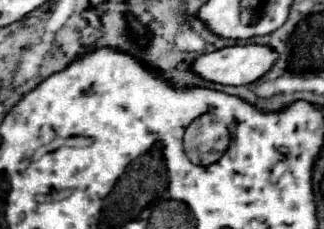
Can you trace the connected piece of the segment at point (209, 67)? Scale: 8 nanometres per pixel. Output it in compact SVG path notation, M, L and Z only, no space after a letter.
M234 45L200 55L190 63L190 71L218 85L248 85L268 73L276 57L266 45Z

